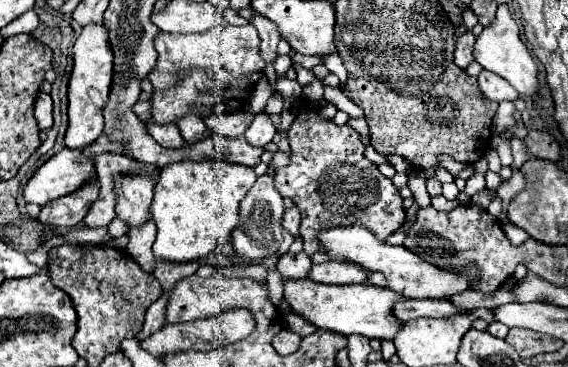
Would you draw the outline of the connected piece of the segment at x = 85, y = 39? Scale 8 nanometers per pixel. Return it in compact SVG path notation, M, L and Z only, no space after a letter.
M103 22L85 26L73 46L73 72L69 80L69 128L65 134L67 148L85 148L103 134L103 108L107 106L113 80L113 52L109 30Z

